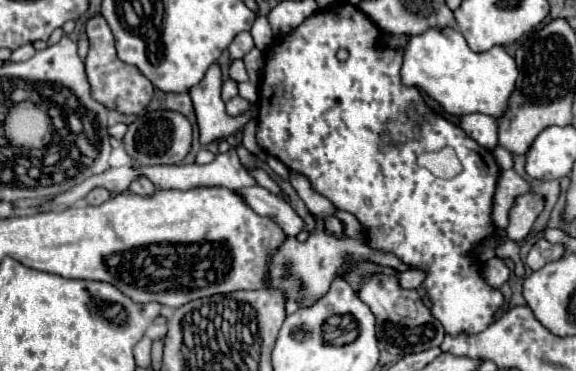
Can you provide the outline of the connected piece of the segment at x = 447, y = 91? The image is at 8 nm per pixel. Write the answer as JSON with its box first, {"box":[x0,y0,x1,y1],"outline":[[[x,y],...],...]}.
{"box":[401,27,517,117],"outline":[[[455,27],[435,29],[421,35],[409,35],[403,47],[401,83],[405,87],[423,89],[451,115],[485,113],[499,117],[507,109],[509,95],[515,89],[517,65],[515,59],[503,47],[491,47],[489,51],[475,53],[469,49],[465,37]]]}

